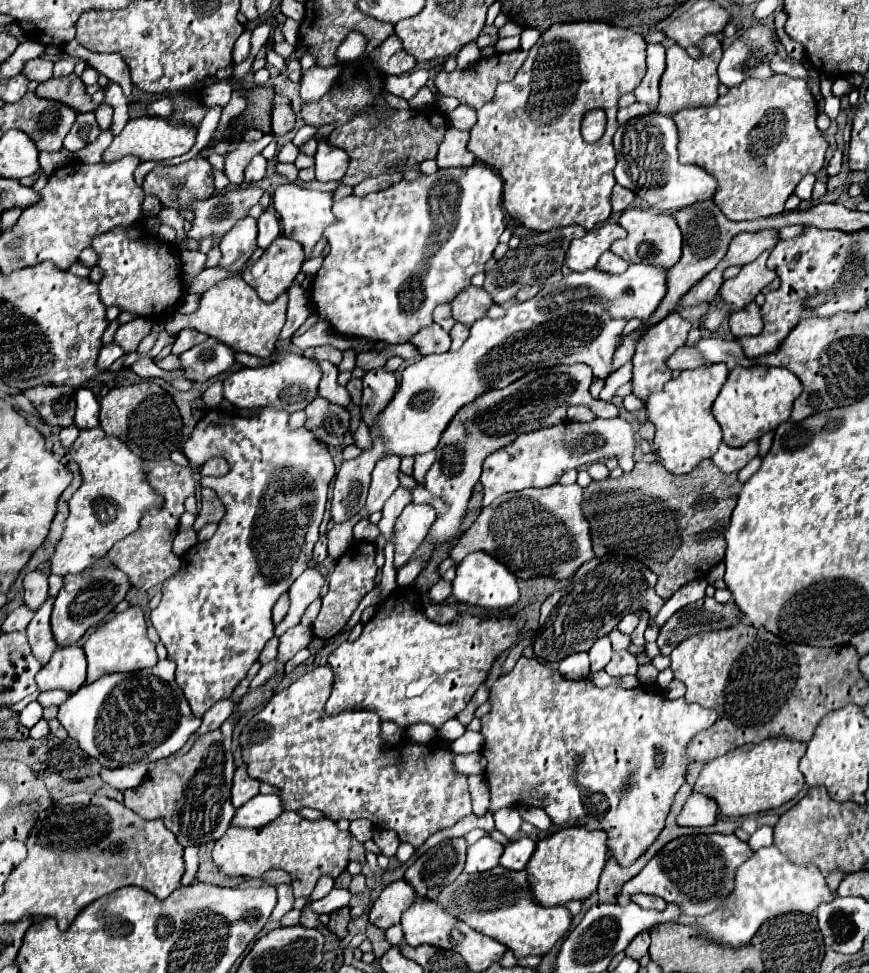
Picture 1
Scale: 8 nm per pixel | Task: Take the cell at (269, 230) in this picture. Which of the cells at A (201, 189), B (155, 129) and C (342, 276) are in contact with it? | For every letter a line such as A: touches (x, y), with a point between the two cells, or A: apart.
A: apart
B: apart
C: apart

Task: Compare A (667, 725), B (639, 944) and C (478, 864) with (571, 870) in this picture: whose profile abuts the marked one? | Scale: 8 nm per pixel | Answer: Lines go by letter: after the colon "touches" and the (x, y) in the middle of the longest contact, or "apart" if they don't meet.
A: touches (593, 830)
B: apart
C: apart

